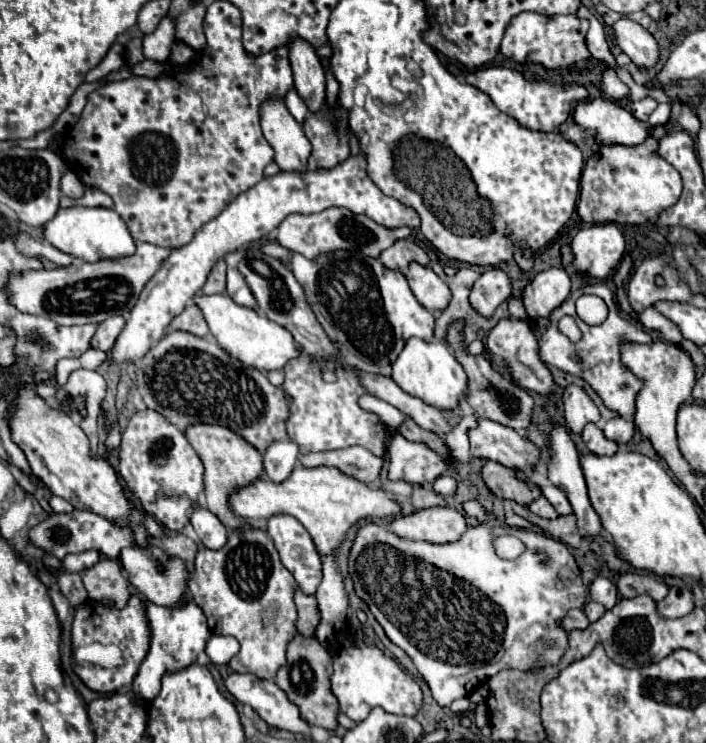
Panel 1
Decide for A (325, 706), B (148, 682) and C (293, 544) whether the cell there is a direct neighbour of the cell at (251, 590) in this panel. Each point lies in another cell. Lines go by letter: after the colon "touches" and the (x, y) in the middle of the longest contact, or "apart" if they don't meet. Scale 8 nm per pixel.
A: touches (285, 657)
B: touches (202, 611)
C: touches (280, 557)

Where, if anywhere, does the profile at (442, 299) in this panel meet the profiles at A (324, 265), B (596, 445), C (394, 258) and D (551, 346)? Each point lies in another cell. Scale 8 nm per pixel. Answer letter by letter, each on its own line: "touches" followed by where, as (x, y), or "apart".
A: touches (414, 294)
B: apart
C: touches (416, 262)
D: apart

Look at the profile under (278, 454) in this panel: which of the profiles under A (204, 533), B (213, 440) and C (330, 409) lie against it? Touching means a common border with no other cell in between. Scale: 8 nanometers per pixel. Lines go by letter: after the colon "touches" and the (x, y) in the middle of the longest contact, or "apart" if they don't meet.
A: apart
B: touches (262, 464)
C: touches (295, 443)

